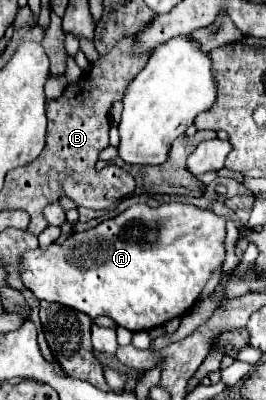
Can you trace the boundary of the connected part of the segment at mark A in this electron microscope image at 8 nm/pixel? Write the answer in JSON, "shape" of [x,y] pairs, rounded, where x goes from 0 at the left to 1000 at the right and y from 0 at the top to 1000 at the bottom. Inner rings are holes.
{"shape":[[[695,505],[598,510],[590,520],[568,520],[553,510],[500,510],[447,540],[380,555],[342,575],[267,585],[229,615],[192,610],[169,630],[102,630],[79,650],[79,690],[94,715],[147,750],[222,755],[342,795],[410,790],[440,815],[462,815],[492,830],[575,825],[726,770],[793,685],[831,670],[846,650],[838,605],[846,545],[816,540],[801,525]]]}

